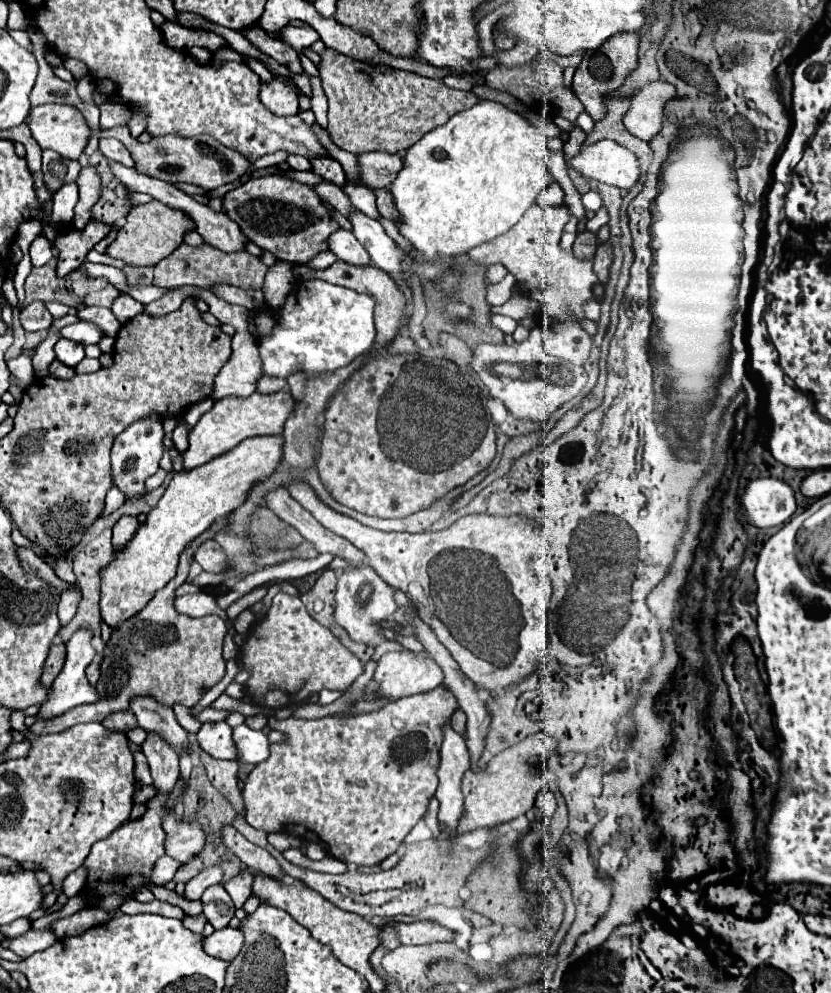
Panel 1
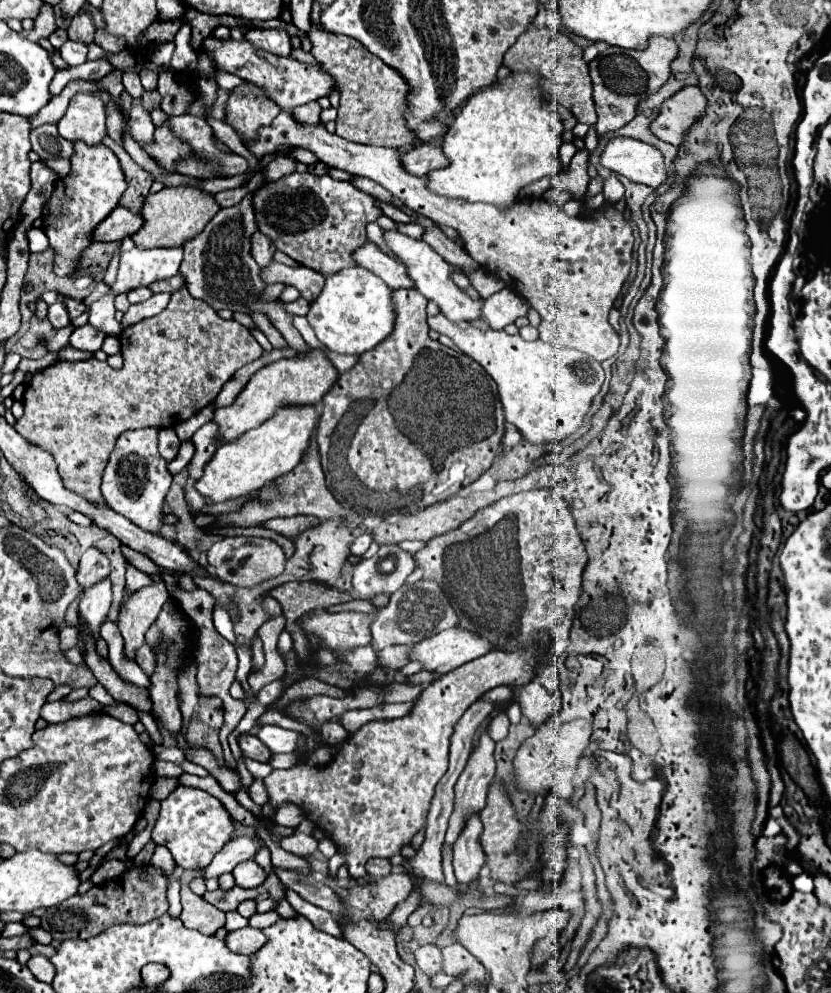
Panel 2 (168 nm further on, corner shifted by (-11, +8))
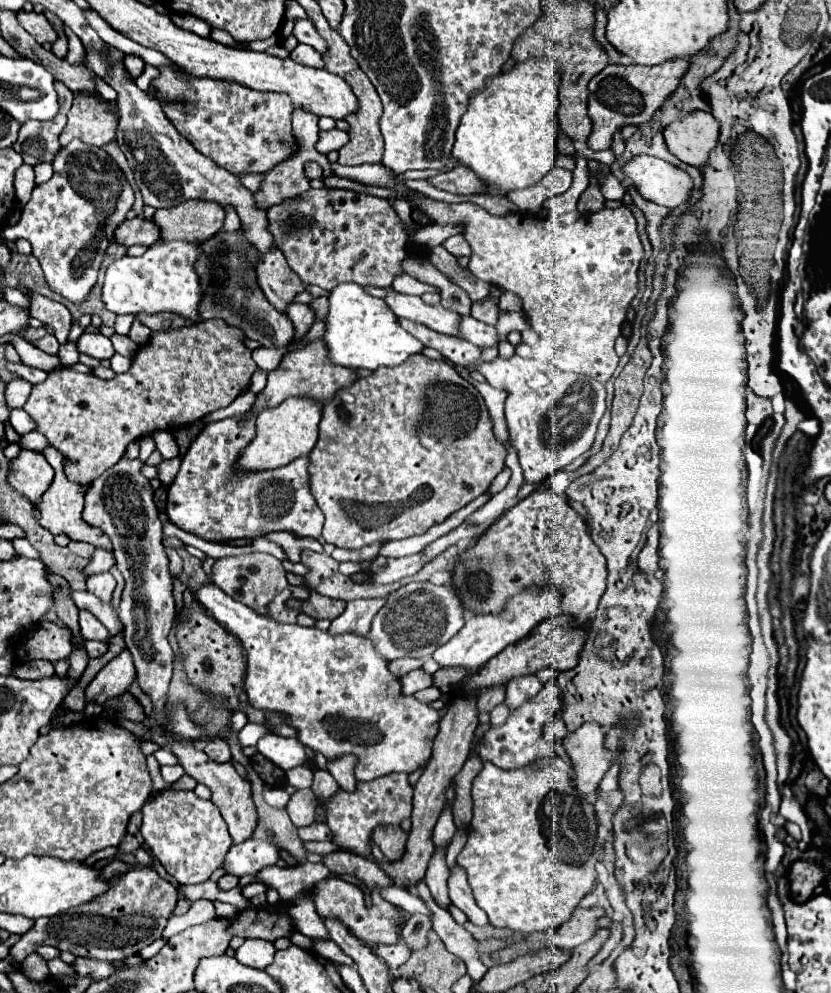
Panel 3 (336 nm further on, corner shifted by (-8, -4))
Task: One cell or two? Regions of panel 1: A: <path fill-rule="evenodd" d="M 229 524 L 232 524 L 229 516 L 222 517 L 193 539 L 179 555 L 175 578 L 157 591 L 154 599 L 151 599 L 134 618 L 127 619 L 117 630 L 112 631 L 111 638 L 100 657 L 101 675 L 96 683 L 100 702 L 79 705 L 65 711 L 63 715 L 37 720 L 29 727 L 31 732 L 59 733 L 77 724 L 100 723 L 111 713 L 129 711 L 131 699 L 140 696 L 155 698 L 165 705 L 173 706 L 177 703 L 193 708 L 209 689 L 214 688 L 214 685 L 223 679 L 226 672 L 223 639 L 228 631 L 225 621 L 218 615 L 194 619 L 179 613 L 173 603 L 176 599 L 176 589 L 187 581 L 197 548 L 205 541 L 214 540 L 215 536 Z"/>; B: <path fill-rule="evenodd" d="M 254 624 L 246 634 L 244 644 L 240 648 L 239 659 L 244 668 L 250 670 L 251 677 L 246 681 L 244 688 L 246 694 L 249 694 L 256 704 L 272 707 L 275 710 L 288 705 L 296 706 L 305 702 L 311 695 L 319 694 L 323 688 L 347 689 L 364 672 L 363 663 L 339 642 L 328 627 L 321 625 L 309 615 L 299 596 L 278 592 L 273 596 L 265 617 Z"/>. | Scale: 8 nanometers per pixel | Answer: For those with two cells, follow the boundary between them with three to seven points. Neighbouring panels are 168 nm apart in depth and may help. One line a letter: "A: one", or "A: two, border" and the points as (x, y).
A: one
B: one

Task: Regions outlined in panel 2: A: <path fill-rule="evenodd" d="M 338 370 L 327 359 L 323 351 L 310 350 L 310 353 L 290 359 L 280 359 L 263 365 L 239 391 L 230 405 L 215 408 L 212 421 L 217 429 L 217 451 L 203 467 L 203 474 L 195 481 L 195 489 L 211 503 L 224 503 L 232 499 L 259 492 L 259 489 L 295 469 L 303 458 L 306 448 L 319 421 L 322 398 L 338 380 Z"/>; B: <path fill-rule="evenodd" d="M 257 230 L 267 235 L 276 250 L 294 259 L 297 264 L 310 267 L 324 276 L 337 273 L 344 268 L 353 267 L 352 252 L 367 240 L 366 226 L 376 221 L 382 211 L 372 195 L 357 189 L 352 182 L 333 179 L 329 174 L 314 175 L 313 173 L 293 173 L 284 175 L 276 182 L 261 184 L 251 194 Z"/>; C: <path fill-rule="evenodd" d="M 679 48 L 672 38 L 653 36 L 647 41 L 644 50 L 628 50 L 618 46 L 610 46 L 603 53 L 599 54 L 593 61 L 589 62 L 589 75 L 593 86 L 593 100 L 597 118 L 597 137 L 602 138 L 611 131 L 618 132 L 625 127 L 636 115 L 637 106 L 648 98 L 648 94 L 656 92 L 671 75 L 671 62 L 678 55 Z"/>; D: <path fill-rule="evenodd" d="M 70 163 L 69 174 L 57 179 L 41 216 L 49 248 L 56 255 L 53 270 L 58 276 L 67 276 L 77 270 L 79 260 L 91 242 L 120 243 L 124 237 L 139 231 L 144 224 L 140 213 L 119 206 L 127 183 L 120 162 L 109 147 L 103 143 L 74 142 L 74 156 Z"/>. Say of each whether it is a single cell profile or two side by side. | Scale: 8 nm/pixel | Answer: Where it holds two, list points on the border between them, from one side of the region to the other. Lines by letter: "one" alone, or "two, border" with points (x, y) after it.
A: two, border (317, 406), (286, 406), (258, 426), (246, 430), (238, 438), (217, 446)
B: one
C: one
D: two, border (119, 206), (90, 233), (91, 241)

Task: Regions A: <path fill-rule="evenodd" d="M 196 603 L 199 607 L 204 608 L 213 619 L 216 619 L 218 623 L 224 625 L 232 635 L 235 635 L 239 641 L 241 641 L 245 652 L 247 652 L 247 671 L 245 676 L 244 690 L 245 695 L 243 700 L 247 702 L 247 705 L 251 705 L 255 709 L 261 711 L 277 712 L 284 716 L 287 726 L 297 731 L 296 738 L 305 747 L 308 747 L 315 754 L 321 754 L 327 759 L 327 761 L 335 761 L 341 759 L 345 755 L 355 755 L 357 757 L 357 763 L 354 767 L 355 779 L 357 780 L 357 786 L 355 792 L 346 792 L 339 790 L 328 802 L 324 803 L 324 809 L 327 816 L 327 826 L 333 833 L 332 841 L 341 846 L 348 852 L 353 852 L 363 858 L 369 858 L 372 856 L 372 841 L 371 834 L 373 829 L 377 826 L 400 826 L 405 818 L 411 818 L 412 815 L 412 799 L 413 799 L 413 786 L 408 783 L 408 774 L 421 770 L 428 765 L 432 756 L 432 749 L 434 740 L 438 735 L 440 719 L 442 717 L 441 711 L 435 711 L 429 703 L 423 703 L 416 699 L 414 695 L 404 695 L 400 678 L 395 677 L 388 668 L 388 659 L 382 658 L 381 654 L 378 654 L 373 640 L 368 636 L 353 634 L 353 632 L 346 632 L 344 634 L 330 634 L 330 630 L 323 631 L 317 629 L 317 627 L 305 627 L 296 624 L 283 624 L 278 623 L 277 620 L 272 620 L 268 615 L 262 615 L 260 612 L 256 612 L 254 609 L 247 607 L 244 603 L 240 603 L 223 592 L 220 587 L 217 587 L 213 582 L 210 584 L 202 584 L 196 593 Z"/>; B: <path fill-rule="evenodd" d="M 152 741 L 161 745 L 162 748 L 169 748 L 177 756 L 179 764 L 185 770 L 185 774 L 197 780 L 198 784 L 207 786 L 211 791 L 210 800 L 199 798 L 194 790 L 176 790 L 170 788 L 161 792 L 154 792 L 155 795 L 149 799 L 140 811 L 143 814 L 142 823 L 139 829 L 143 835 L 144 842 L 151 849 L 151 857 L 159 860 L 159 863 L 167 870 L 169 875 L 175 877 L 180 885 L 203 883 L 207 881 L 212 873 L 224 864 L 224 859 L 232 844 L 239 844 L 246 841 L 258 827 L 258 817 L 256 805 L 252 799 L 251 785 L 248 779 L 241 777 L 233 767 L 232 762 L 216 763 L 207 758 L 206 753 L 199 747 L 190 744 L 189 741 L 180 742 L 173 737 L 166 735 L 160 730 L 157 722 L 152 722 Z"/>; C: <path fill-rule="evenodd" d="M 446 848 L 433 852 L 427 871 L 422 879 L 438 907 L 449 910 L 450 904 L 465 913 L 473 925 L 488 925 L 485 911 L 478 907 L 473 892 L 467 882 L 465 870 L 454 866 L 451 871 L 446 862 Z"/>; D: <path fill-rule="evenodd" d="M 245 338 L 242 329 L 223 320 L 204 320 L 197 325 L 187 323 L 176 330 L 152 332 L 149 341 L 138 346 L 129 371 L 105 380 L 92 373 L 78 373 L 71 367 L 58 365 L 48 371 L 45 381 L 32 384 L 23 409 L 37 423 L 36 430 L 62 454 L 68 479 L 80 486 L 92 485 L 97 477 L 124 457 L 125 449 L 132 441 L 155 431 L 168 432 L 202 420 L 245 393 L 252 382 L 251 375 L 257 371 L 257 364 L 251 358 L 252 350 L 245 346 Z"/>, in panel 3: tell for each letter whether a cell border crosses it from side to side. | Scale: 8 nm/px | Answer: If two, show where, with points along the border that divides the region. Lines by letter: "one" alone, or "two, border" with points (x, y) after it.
A: two, border (407, 774), (405, 772), (390, 772), (372, 780), (358, 782)
B: two, border (210, 799), (220, 813), (232, 843)
C: two, border (450, 871), (447, 877), (447, 894), (451, 903)
D: one

